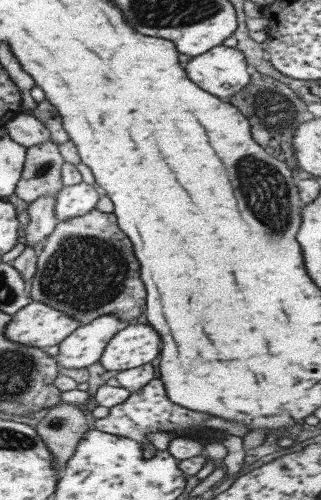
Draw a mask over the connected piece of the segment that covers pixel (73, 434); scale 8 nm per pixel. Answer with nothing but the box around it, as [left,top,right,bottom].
[33,404,89,474]

